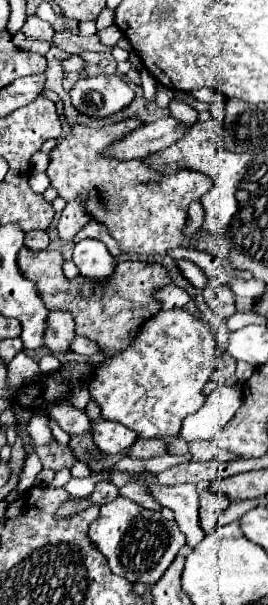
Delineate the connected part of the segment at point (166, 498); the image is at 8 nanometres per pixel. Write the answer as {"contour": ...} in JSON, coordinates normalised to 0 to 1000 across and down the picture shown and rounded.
{"contour":[[[578,783],[526,787],[519,793],[541,793],[549,813],[616,840],[646,843],[653,863],[675,873],[675,879],[698,886],[698,902],[728,906],[757,889],[765,879],[743,869],[735,843],[735,807],[728,800],[653,800],[653,803],[608,803],[593,800]]]}

